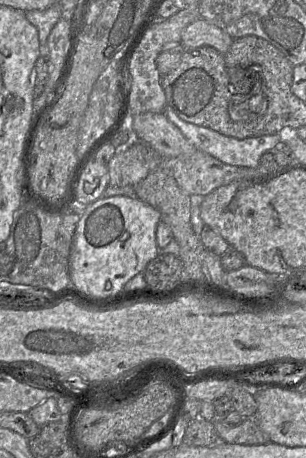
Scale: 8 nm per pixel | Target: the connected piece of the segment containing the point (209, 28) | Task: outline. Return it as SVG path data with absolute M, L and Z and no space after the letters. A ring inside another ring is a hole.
M197 19L182 32L180 44L185 49L210 46L221 54L225 54L233 43L233 38L214 24Z

